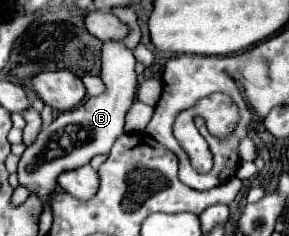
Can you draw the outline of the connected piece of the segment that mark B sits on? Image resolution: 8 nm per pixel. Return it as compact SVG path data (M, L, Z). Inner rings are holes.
M104 42L104 48L102 48L102 80L104 80L104 84L106 84L106 92L104 92L104 94L102 94L102 96L96 96L96 98L88 98L88 100L86 100L86 102L84 102L84 106L82 106L82 104L80 104L80 106L78 106L78 108L72 108L72 110L68 110L68 112L60 112L60 114L58 114L58 116L56 116L56 120L54 120L54 122L52 122L52 124L50 124L50 126L46 126L46 128L42 128L42 132L40 132L40 134L38 134L38 136L36 136L36 140L34 140L34 142L32 142L32 144L30 144L30 146L26 146L26 150L24 150L24 154L22 154L22 156L20 156L20 162L18 162L18 182L20 182L20 184L22 184L22 186L26 186L26 188L28 188L28 190L30 190L30 194L34 194L34 196L38 196L38 198L40 198L40 200L42 200L42 204L46 204L46 202L48 202L48 200L50 200L50 196L52 196L52 194L54 194L54 192L56 192L56 186L58 186L58 182L56 182L56 180L58 180L58 176L60 176L60 174L62 174L62 172L68 172L68 170L74 170L74 168L80 168L80 166L84 166L84 164L88 164L88 162L90 162L90 160L92 160L92 158L94 158L94 156L96 156L96 154L108 154L108 152L110 152L110 148L112 148L112 144L114 144L114 142L116 142L116 138L118 138L118 136L120 136L120 134L122 134L122 128L124 128L124 116L126 116L126 112L128 112L128 108L130 108L130 106L132 106L132 102L134 102L134 96L136 96L136 72L134 72L134 64L136 64L136 60L134 60L134 54L132 54L132 52L130 52L130 50L128 50L128 48L126 48L126 46L124 46L124 44L122 44L122 42ZM76 130L78 130L78 132L84 132L84 142L80 142L80 140L78 140L78 138L70 138L70 134L72 134L72 132L76 132Z

